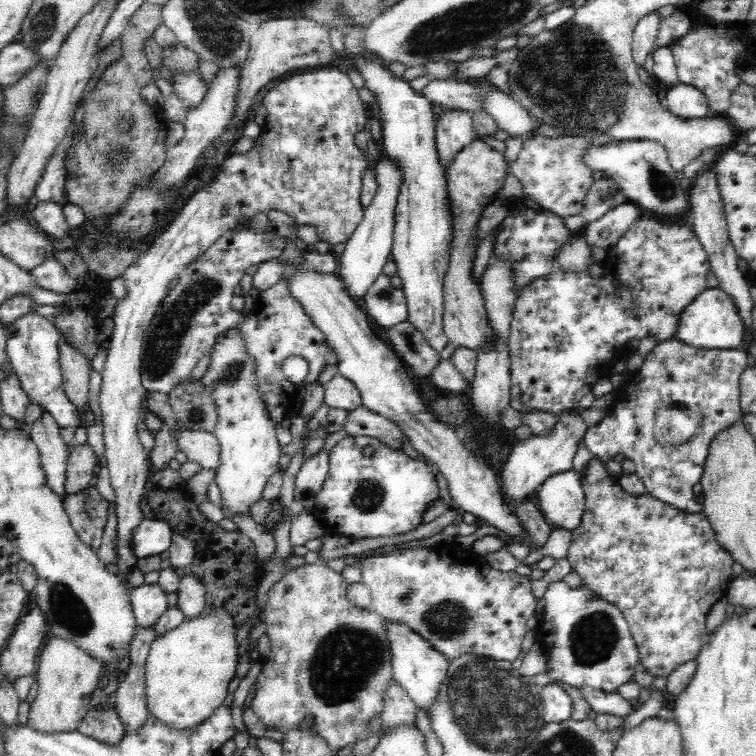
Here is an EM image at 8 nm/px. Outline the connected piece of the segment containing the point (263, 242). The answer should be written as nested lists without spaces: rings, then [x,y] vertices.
[[[250,229],[228,230],[192,264],[186,265],[178,276],[178,284],[169,290],[161,302],[157,316],[149,324],[148,332],[144,336],[141,351],[141,383],[146,391],[168,395],[182,381],[188,380],[196,364],[213,348],[215,337],[227,328],[239,327],[244,323],[252,311],[243,313],[232,309],[231,301],[234,298],[234,288],[240,283],[246,269],[252,264],[259,265],[268,262],[272,255],[281,255],[282,250],[288,246],[289,240],[278,236],[276,232],[254,234]]]

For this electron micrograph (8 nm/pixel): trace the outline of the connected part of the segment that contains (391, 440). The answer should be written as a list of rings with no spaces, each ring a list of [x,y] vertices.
[[[362,405],[360,408],[349,412],[348,420],[345,421],[343,429],[350,436],[372,436],[397,451],[400,449],[402,442],[408,444],[402,429],[396,426],[395,422],[369,412]]]

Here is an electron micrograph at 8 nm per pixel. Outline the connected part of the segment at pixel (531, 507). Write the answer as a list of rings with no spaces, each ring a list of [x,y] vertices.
[[[535,500],[517,502],[514,515],[520,521],[520,529],[524,532],[520,543],[531,546],[532,552],[542,550],[552,532],[552,525],[544,518]]]

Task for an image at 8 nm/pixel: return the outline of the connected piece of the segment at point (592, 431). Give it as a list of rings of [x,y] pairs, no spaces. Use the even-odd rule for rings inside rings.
[[[674,339],[663,341],[646,356],[639,371],[627,374],[625,383],[617,390],[611,416],[606,416],[599,424],[587,427],[583,441],[588,450],[592,452],[593,458],[601,463],[608,462],[612,456],[622,452],[626,459],[632,460],[636,465],[636,473],[644,483],[645,492],[656,499],[680,510],[700,513],[702,505],[696,501],[697,496],[694,495],[692,486],[700,482],[708,458],[709,444],[713,441],[713,437],[742,418],[739,378],[747,367],[748,359],[747,352],[744,350],[700,349],[681,344]],[[664,408],[692,410],[696,416],[700,416],[698,430],[686,444],[661,445],[656,440],[654,436],[655,417],[658,410],[664,410]]]

